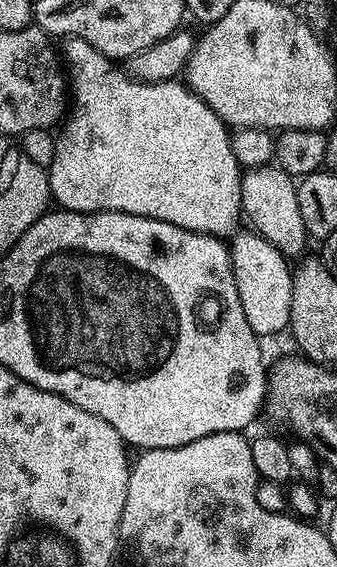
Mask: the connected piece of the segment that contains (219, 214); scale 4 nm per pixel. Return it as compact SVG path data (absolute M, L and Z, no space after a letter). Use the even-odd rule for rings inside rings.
M82 38L64 39L63 62L67 67L67 78L71 83L71 109L56 135L57 143L54 148L54 159L47 169L49 176L49 192L52 201L62 210L77 210L80 214L96 214L110 210L120 214L134 214L144 218L163 220L167 224L175 224L179 228L187 228L196 234L213 234L216 238L228 239L228 234L237 230L237 221L242 221L241 213L241 176L243 168L239 165L233 151L233 139L230 127L225 125L216 112L193 90L190 90L184 81L168 82L140 82L127 76L114 59L108 58L99 52L87 40Z

